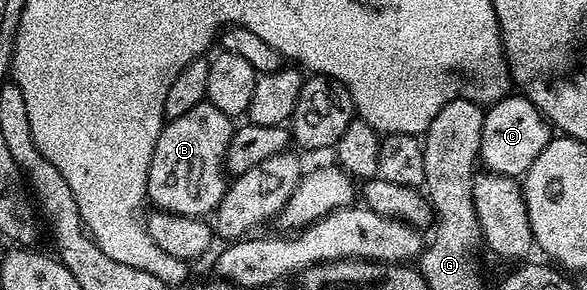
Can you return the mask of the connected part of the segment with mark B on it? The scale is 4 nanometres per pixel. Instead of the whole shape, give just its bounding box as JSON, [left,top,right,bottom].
[147,101,235,217]

